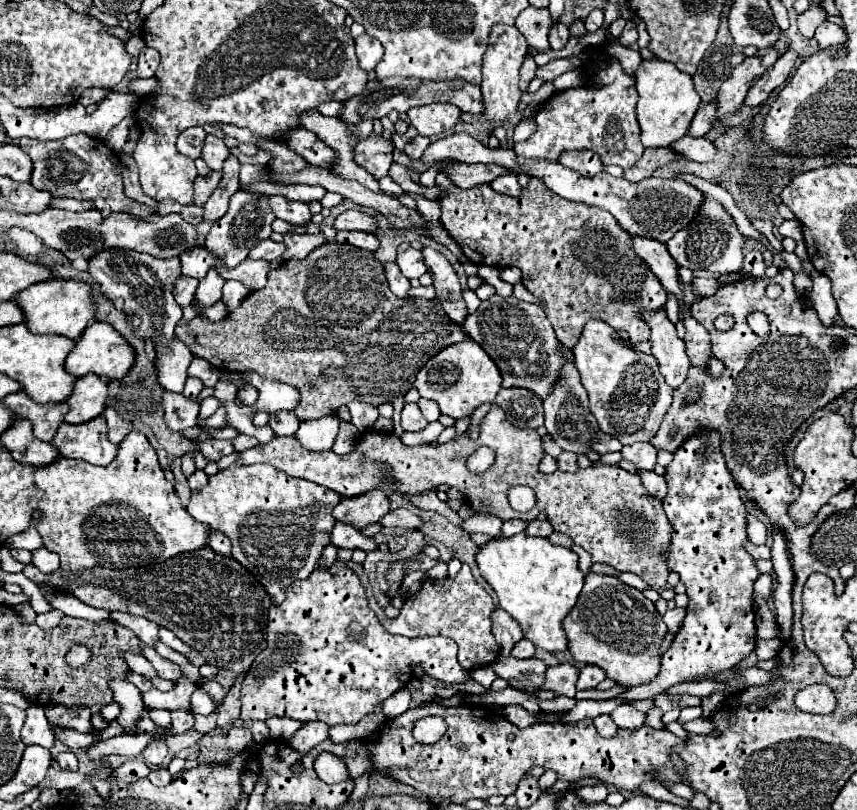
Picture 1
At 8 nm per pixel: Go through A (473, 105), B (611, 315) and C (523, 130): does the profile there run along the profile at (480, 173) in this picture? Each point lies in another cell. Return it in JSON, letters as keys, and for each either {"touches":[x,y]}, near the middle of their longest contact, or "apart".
{"A":"apart","B":{"touches":[459,186]},"C":"apart"}

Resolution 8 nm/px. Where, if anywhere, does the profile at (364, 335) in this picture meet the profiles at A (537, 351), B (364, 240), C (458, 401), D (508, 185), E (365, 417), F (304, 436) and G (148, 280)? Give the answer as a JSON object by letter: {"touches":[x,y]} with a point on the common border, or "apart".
{"A":{"touches":[465,332]},"B":{"touches":[354,246]},"C":{"touches":[433,356]},"D":"apart","E":{"touches":[363,402]},"F":{"touches":[317,418]},"G":{"touches":[181,341]}}

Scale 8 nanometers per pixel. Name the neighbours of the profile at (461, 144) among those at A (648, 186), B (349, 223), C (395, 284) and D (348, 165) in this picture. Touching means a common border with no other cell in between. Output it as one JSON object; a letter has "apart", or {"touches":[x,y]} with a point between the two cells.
{"A":{"touches":[514,161]},"B":"apart","C":"apart","D":"apart"}

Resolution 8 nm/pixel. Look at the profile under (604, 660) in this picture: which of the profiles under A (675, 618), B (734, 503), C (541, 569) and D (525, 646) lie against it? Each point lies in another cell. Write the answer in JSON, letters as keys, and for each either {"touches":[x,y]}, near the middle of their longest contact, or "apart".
{"A":{"touches":[664,623]},"B":{"touches":[650,680]},"C":{"touches":[570,610]},"D":"apart"}

